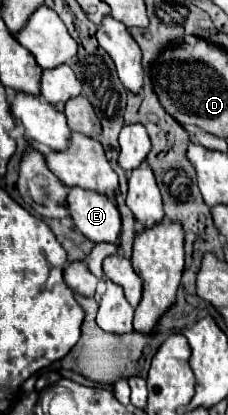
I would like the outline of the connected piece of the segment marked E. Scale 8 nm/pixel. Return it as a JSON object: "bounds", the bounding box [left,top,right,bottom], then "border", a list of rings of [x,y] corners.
{"bounds":[67,187,121,243],"border":[[[81,187],[69,189],[67,209],[75,227],[93,243],[115,243],[121,233],[121,215],[113,199]]]}

